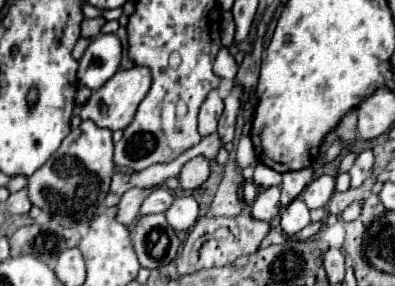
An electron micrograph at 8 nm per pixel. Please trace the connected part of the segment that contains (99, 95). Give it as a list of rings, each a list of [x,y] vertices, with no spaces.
[[[133,66],[131,70],[119,70],[101,90],[95,90],[91,98],[83,106],[75,106],[75,114],[81,116],[81,120],[93,120],[99,128],[107,128],[111,132],[125,130],[139,106],[139,102],[145,98],[147,90],[151,86],[151,72],[145,66]]]

